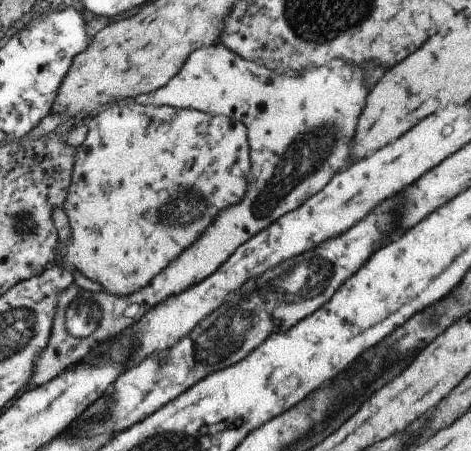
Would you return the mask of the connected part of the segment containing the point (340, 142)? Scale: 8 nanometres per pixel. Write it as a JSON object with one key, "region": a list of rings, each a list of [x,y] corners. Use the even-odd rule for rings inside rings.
{"region":[[[217,42],[191,52],[179,73],[158,90],[133,99],[137,104],[148,106],[171,106],[181,109],[199,110],[211,115],[231,113],[233,119],[243,121],[247,127],[249,155],[251,160],[251,179],[245,195],[239,203],[222,209],[213,223],[199,236],[197,242],[184,249],[169,265],[161,270],[145,287],[129,295],[113,295],[109,292],[90,292],[73,283],[60,291],[56,303],[56,317],[48,344],[34,359],[30,383],[39,387],[49,383],[67,368],[74,367],[86,359],[88,353],[98,348],[105,340],[115,337],[125,328],[132,326],[158,303],[171,298],[209,277],[218,267],[242,246],[268,225],[287,212],[302,206],[312,195],[319,193],[331,178],[349,164],[350,149],[358,117],[363,111],[366,96],[374,81],[369,80],[361,66],[353,66],[342,59],[329,60],[320,68],[309,67],[305,75],[287,71],[277,75],[263,65],[245,61]]]}

